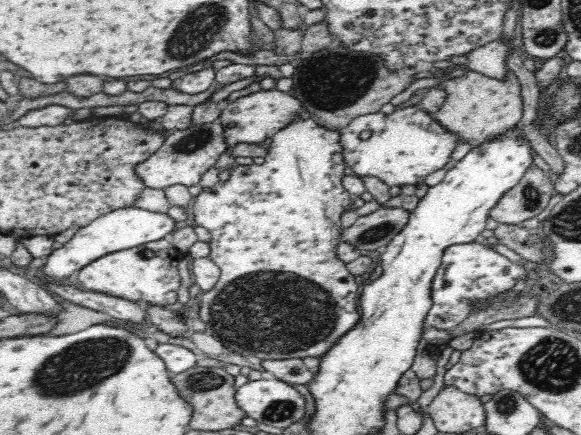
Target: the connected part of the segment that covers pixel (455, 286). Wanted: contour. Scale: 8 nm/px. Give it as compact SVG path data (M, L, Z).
M475 241L447 246L443 252L441 266L431 282L433 304L425 316L424 327L453 329L471 314L473 303L489 302L490 298L496 294L512 289L521 278L532 286L533 281L521 265L517 265L504 255L497 253L490 245L485 246Z

